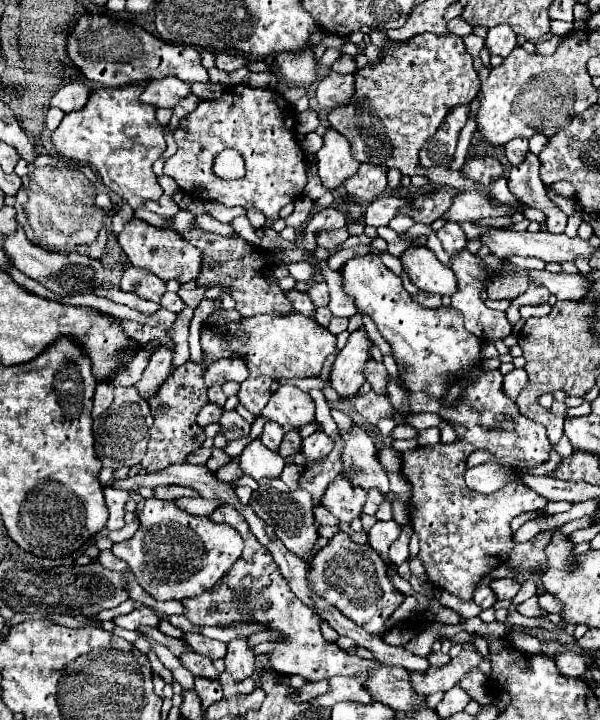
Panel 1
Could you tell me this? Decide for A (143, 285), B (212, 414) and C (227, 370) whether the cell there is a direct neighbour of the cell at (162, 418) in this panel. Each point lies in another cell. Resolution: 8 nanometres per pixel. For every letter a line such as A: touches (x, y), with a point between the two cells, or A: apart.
A: apart
B: touches (196, 417)
C: touches (203, 378)

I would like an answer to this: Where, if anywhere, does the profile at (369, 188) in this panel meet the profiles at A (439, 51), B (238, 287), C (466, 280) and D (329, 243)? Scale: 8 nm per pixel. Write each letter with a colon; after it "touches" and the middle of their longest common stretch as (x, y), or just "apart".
A: touches (374, 164)
B: apart
C: apart
D: apart

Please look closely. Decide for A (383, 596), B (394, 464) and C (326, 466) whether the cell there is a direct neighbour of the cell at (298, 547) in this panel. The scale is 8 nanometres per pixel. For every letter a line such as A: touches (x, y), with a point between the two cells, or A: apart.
A: touches (313, 558)
B: apart
C: touches (309, 493)

